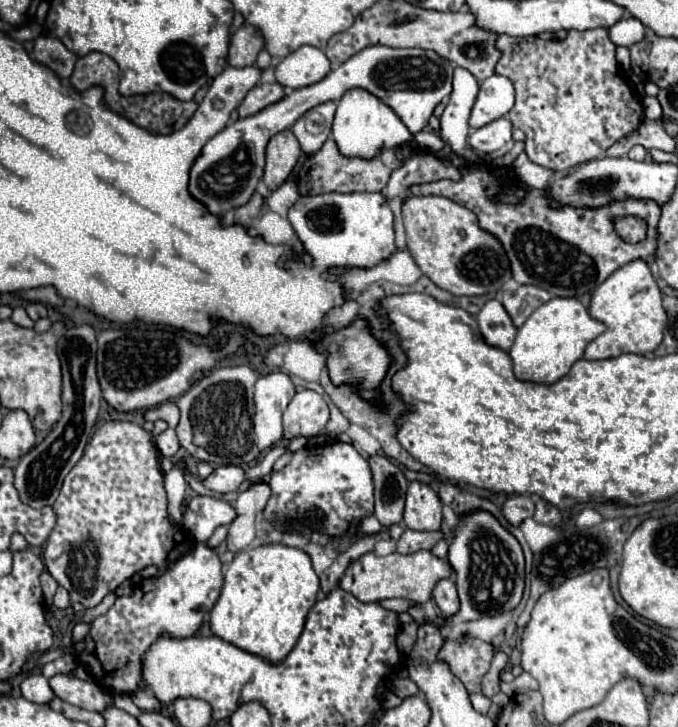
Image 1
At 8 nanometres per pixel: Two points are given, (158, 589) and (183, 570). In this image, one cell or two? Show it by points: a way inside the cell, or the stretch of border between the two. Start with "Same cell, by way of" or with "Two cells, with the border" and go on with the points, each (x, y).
Same cell, by way of (167, 590), (167, 578)

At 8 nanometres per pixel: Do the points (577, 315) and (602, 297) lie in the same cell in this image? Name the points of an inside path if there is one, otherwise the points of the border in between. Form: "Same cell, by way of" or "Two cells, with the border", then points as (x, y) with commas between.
Two cells, with the border (583, 358), (586, 347), (606, 330), (606, 326), (603, 323), (590, 317), (587, 308)

